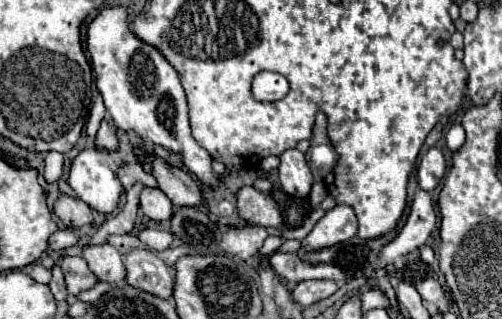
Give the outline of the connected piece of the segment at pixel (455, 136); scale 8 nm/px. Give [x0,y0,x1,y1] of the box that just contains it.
[447,125,465,153]

